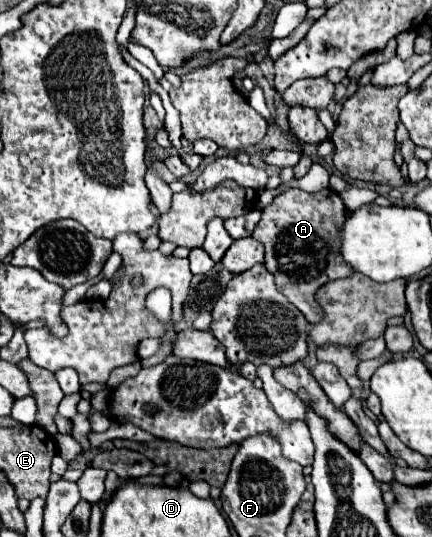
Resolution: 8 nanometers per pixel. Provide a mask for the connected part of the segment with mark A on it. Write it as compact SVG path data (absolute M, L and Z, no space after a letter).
M287 188L263 210L253 232L253 238L264 245L265 266L275 276L279 292L303 312L309 324L317 324L323 318L315 292L329 280L353 276L353 268L341 258L341 222L345 222L345 204L331 188L315 194Z

